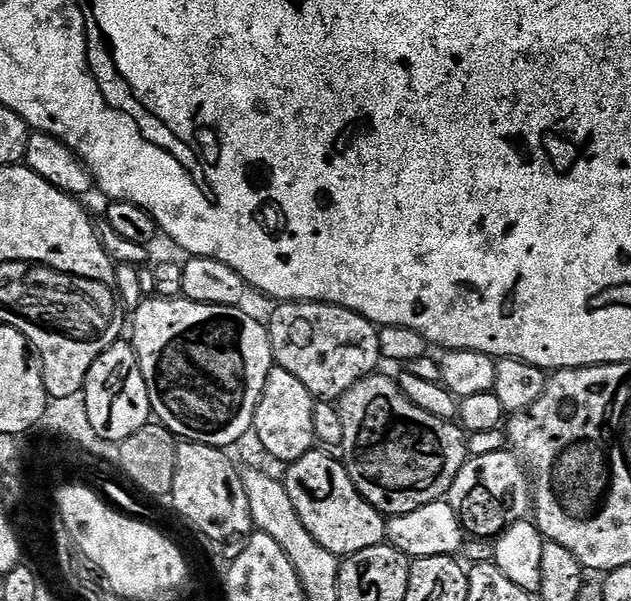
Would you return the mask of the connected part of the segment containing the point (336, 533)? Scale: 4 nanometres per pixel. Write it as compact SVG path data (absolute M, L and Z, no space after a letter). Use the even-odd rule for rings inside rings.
M313 451L287 466L283 478L290 503L302 519L302 527L314 535L314 539L326 551L343 559L352 553L366 551L366 547L383 545L386 541L386 517L379 513L354 487L343 460L331 457L331 452Z

